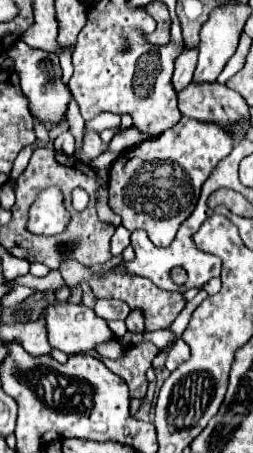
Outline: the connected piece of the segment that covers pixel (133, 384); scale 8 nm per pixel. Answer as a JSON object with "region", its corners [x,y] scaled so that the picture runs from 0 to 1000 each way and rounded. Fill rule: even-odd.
{"region":[[[545,757],[498,766],[498,779],[443,797],[411,792],[411,806],[451,819],[466,832],[482,832],[514,859],[514,876],[530,881],[569,881],[577,859],[585,859],[585,837],[577,819],[601,810],[601,792],[625,784],[625,770],[609,770],[601,757]]]}

